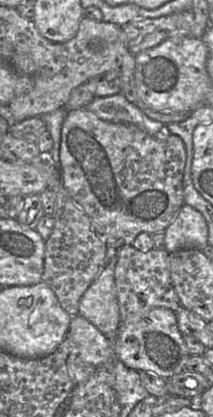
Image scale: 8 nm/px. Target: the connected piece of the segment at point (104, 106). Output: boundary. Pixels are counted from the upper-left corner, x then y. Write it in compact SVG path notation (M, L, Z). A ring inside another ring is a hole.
M122 93L95 97L85 109L104 121L135 125L153 137L164 126L162 122L149 118Z

